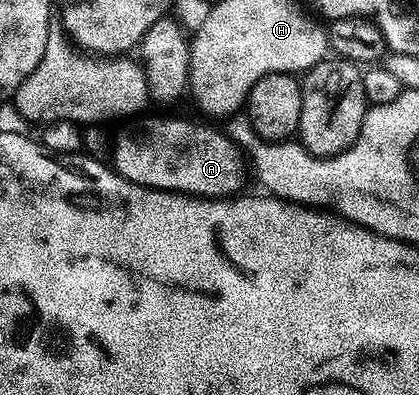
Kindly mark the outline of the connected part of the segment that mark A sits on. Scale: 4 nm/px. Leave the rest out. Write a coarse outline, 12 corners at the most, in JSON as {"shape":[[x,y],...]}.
{"shape":[[142,116],[111,141],[123,179],[168,193],[242,192],[235,141]]}

